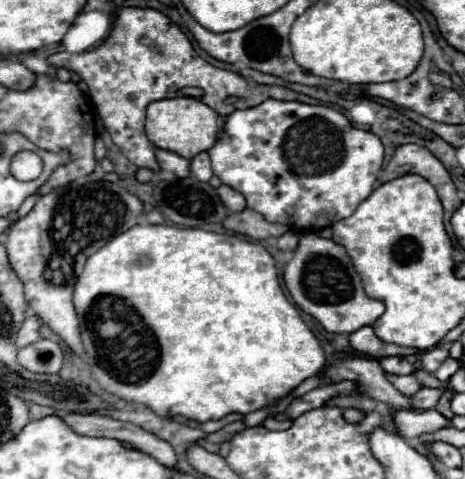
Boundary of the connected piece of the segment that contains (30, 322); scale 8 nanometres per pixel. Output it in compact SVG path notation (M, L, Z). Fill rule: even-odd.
M30 315L24 321L24 325L20 327L20 331L18 331L16 345L18 345L18 349L22 349L22 347L26 347L26 345L30 345L30 343L34 343L38 339L40 339L40 323L38 323L38 317L36 315Z

